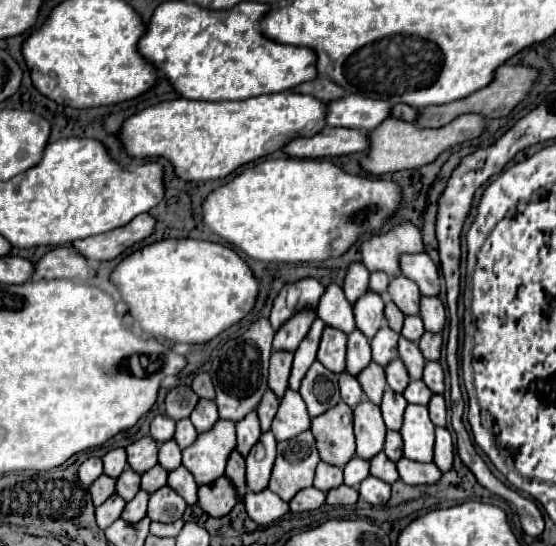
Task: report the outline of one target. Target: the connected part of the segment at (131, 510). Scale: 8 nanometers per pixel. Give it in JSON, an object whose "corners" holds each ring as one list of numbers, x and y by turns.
{"corners":[[139,490,137,496,127,502,121,518,123,518,125,522,129,522,129,524,139,522,139,520,145,516,145,512,147,512,147,500,149,500,149,494,147,494,145,490]]}

